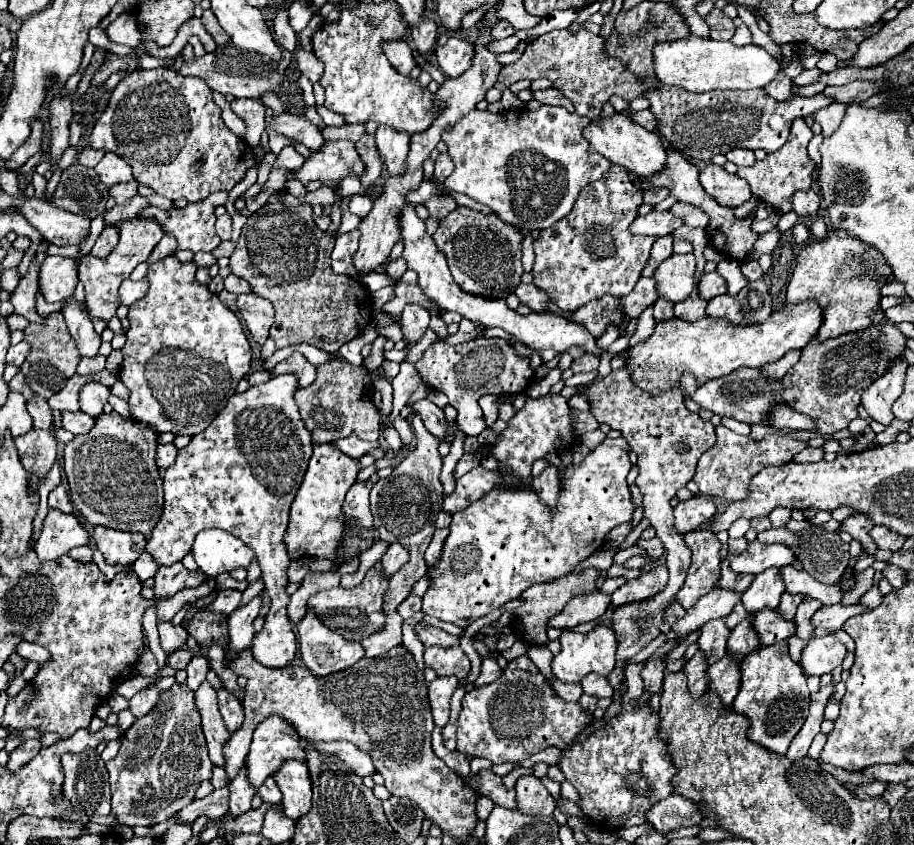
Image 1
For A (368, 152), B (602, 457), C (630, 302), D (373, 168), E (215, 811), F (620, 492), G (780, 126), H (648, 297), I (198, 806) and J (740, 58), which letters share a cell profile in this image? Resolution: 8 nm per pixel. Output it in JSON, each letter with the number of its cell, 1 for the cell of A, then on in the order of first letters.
{"A":1,"B":2,"C":3,"D":1,"E":4,"F":2,"G":5,"H":3,"I":4,"J":6}

